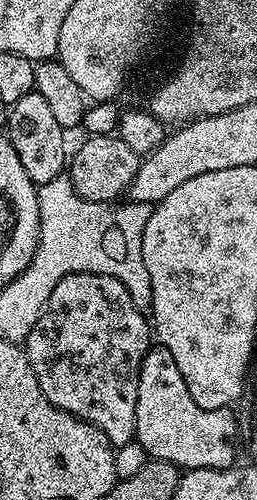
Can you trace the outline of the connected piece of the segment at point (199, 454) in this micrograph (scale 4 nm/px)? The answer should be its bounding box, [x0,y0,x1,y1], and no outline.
[136,343,236,470]

